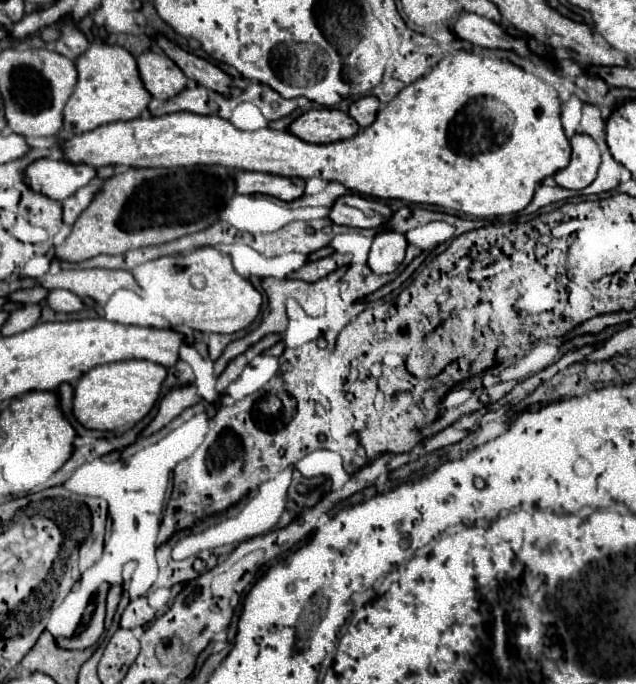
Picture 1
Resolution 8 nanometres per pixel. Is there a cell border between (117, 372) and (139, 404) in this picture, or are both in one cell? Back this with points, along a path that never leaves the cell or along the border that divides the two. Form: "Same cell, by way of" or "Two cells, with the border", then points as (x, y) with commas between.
Same cell, by way of (128, 388)

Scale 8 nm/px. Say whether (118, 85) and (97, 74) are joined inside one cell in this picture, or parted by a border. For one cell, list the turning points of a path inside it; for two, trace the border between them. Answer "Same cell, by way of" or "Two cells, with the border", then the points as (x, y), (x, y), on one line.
Same cell, by way of (108, 78)

